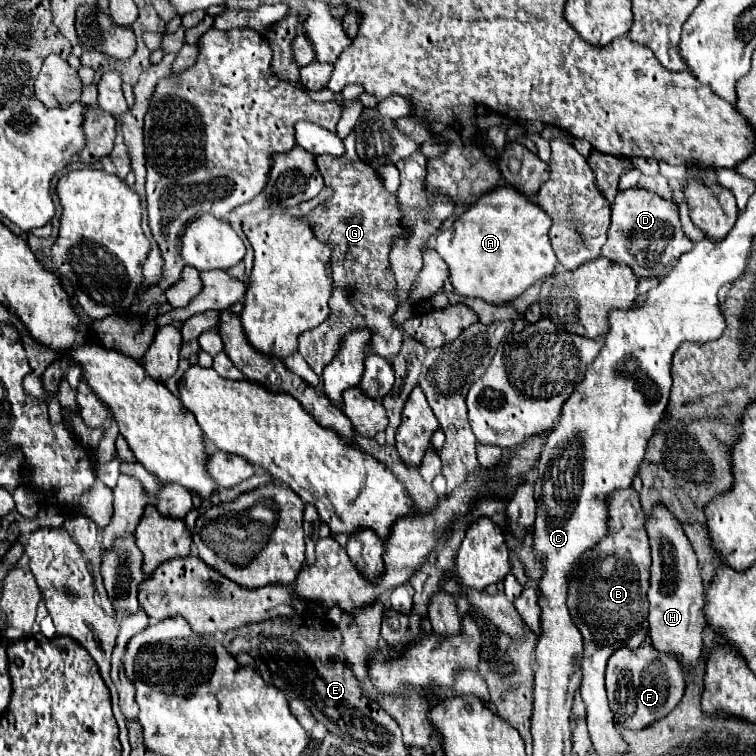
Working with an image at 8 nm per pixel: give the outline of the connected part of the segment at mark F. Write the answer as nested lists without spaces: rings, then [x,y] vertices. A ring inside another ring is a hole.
[[[644,642],[636,650],[620,648],[610,656],[606,666],[606,692],[616,724],[632,730],[646,728],[676,708],[684,694],[684,672],[676,656],[656,652],[652,642]]]

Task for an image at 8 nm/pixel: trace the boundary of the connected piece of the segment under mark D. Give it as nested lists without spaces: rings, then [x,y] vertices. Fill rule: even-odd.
[[[642,188],[620,192],[612,204],[612,224],[608,230],[608,240],[602,248],[602,256],[612,262],[628,264],[640,278],[654,276],[660,272],[660,244],[666,244],[662,252],[664,262],[676,260],[684,252],[688,252],[688,248],[692,248],[690,238],[682,230],[678,206]]]

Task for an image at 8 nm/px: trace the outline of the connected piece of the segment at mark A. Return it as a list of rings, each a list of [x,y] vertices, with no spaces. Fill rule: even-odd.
[[[506,184],[486,192],[452,222],[452,228],[441,229],[435,248],[448,264],[458,294],[482,298],[488,304],[506,304],[554,272],[556,256],[548,238],[550,224],[550,216],[538,204]]]

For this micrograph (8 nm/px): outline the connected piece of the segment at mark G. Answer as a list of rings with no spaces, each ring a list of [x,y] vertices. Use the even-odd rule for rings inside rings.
[[[352,132],[342,140],[344,146],[346,146],[344,156],[316,156],[318,172],[322,174],[324,184],[328,188],[332,188],[334,192],[326,202],[322,202],[320,206],[316,206],[312,210],[312,214],[310,214],[312,222],[310,224],[312,224],[312,230],[316,232],[316,238],[324,240],[324,244],[328,244],[328,248],[332,252],[330,268],[332,268],[332,274],[334,274],[334,294],[330,298],[330,316],[320,326],[306,330],[300,336],[298,352],[304,356],[304,360],[310,364],[310,368],[318,376],[322,376],[322,370],[338,354],[344,336],[352,330],[368,328],[370,330],[368,352],[378,354],[378,356],[386,358],[388,362],[394,360],[394,356],[400,352],[402,336],[404,336],[400,326],[392,320],[396,306],[398,306],[398,294],[396,294],[396,280],[394,280],[394,272],[392,272],[390,262],[388,262],[388,254],[390,254],[392,246],[396,244],[396,240],[408,238],[408,232],[412,232],[412,230],[402,224],[402,210],[398,206],[396,196],[386,192],[376,170],[370,164],[364,164],[364,160],[360,160],[360,156],[356,156],[356,140],[354,138],[356,138],[356,134]]]

